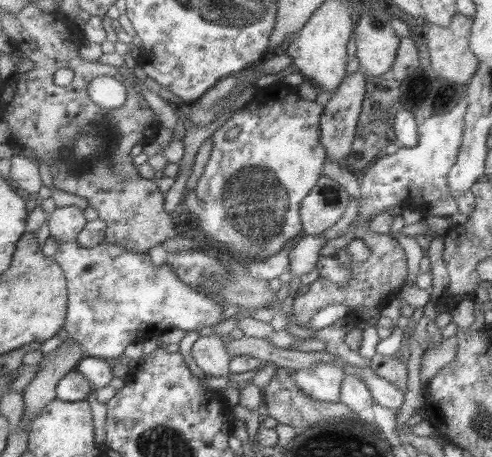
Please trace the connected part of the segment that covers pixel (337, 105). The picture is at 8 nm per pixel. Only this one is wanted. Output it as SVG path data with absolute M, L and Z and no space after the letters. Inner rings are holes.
M363 68L344 77L340 86L333 92L331 98L322 111L320 130L320 143L324 146L328 155L328 160L338 162L342 157L347 157L351 153L352 144L355 138L355 130L358 124L360 112L362 112L362 102L366 94L366 77Z

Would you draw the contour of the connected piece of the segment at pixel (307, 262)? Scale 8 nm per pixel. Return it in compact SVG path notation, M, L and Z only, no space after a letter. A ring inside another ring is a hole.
M303 233L289 252L290 273L296 275L296 278L301 278L301 276L312 272L322 257L320 250L327 241L325 237L320 235Z

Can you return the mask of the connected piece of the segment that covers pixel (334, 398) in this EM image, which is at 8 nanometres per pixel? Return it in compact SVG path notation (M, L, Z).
M316 363L308 368L292 372L298 388L312 399L322 402L338 402L341 397L344 367L342 363Z

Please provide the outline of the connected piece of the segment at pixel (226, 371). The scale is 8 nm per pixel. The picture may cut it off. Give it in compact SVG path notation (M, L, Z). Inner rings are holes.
M216 334L198 337L191 353L204 374L217 377L232 374L229 367L231 356L222 337Z

